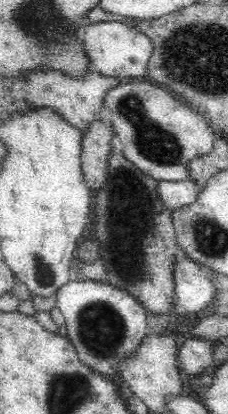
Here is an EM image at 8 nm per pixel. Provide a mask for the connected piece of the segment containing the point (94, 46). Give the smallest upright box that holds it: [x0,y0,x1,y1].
[84,21,154,78]

